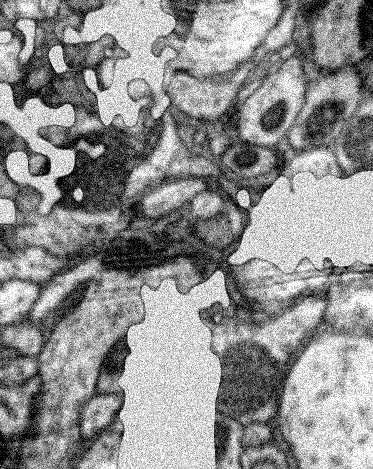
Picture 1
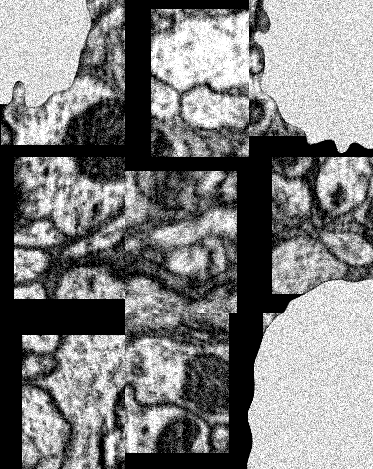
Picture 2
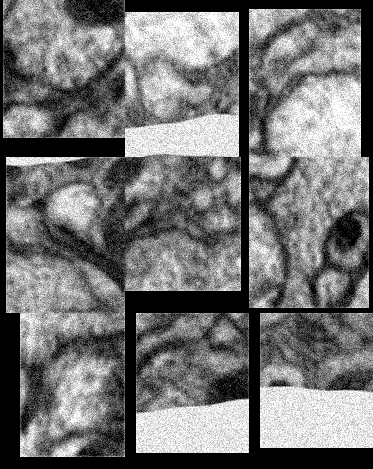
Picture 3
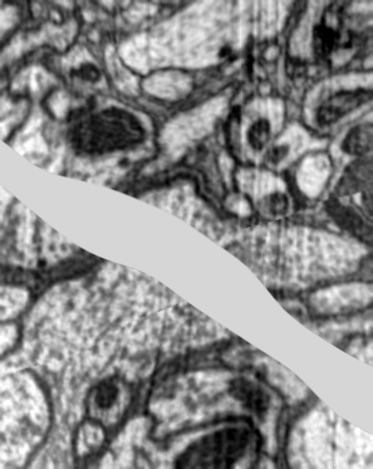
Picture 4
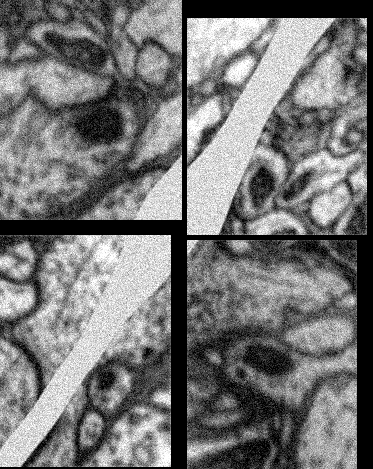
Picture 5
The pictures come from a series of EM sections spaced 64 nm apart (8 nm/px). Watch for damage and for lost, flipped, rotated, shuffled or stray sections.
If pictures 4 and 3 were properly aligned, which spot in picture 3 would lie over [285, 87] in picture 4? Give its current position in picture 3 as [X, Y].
[301, 360]

